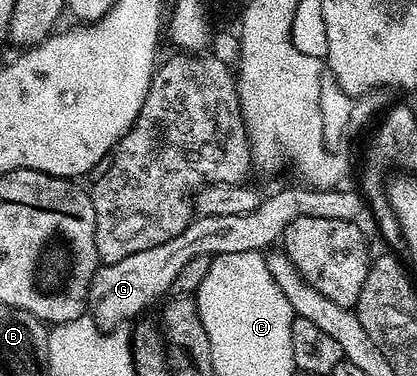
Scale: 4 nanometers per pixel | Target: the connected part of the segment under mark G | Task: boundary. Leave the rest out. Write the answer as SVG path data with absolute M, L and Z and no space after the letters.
M290 186L269 197L250 214L197 215L173 240L162 242L150 250L130 254L122 262L97 267L88 285L86 308L93 320L104 330L116 330L127 320L135 321L163 292L173 291L178 274L192 260L222 254L265 251L283 237L284 228L298 217L331 218L334 221L359 221L366 214L367 203L357 190L343 188L315 189L311 186Z

